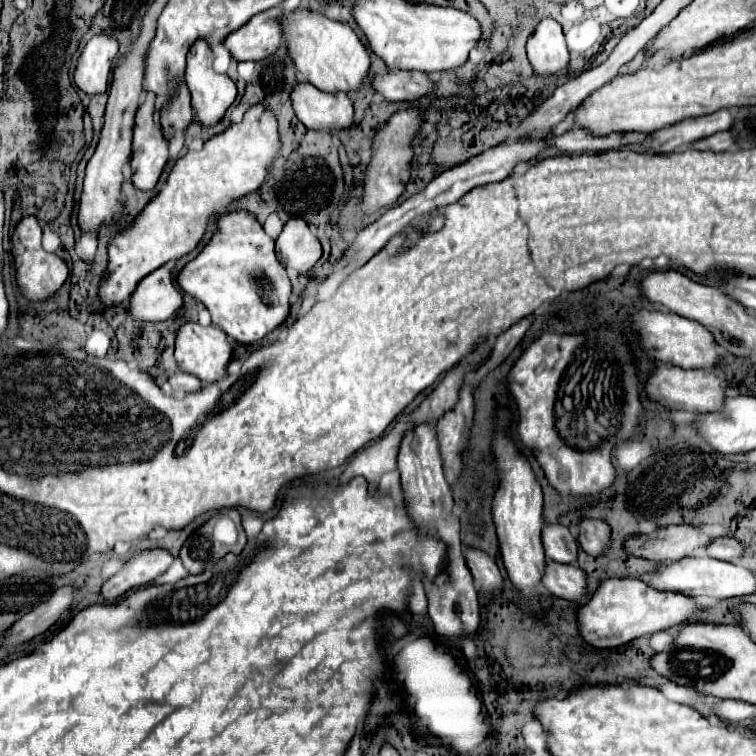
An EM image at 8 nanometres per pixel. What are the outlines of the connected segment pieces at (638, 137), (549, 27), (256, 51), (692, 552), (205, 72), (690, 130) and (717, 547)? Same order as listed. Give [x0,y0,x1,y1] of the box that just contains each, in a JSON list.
[[553,127,649,155],[527,19,569,77],[225,5,283,61],[625,525,713,563],[185,41,237,127],[645,111,735,153],[707,537,745,561]]

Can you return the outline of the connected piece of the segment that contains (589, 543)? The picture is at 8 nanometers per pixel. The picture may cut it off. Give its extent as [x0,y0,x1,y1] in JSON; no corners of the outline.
[579,519,609,557]

